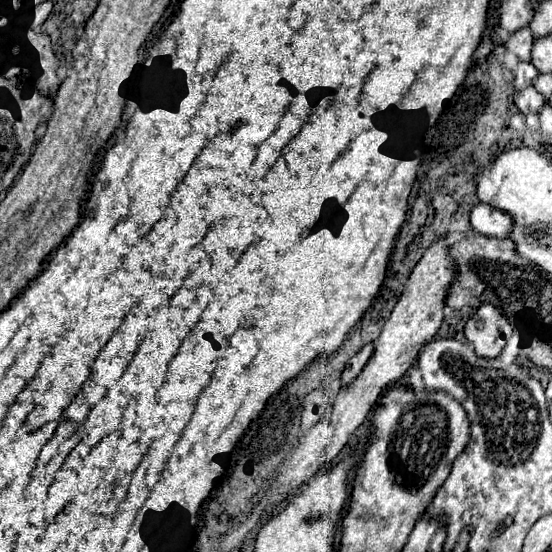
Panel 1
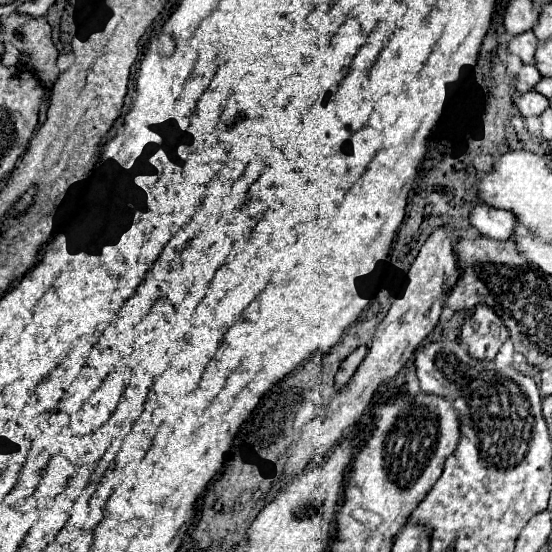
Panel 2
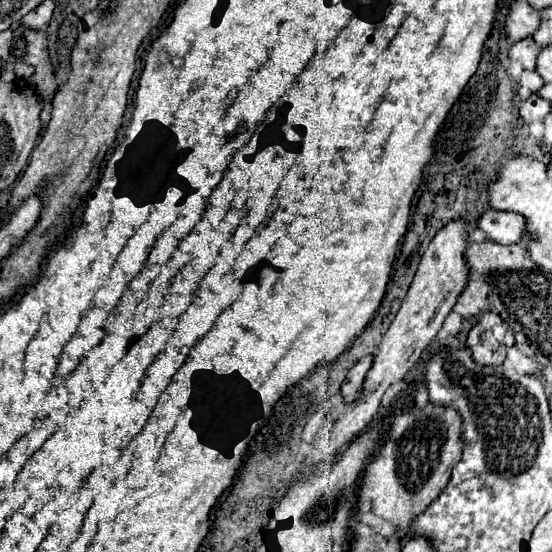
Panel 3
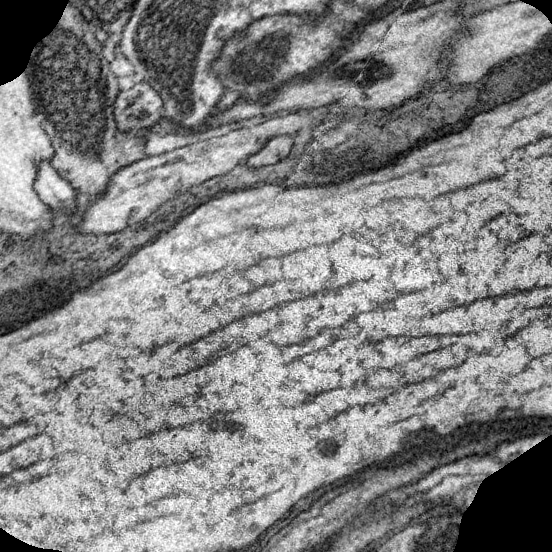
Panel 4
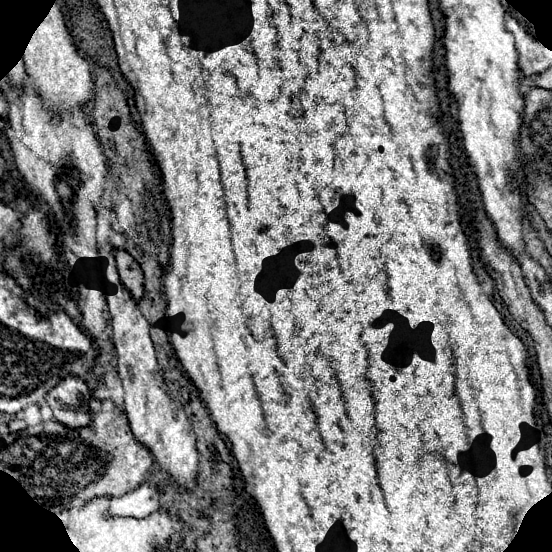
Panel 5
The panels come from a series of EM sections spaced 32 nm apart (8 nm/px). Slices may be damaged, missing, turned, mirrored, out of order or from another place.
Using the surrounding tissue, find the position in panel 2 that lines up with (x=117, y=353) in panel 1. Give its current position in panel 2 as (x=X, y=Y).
(x=112, y=345)

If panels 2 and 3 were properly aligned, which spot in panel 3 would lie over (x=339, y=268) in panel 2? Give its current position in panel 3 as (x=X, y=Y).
(x=343, y=275)

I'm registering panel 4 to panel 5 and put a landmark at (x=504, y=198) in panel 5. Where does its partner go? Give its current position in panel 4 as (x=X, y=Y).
(x=393, y=510)

